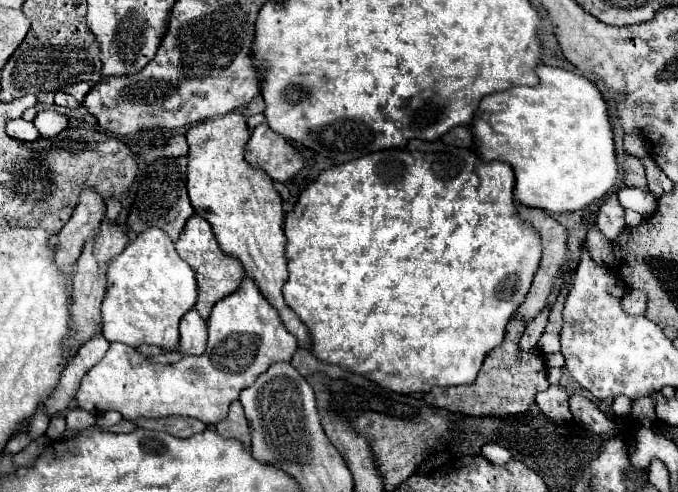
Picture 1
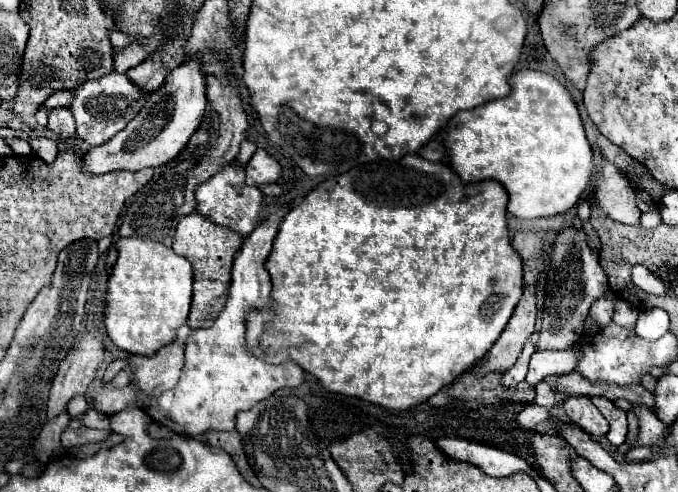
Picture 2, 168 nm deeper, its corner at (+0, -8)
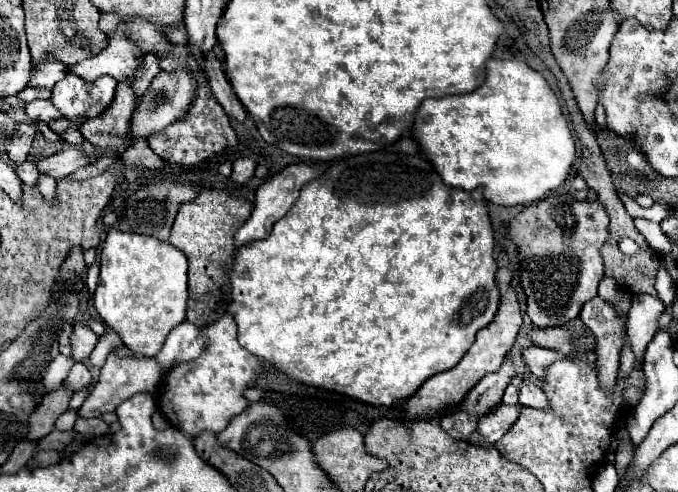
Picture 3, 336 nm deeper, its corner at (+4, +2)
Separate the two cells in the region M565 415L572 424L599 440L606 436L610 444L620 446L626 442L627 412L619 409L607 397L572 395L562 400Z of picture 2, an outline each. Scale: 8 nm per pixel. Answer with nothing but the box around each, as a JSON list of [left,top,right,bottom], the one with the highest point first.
[[562,395,609,440],[591,396,628,446]]

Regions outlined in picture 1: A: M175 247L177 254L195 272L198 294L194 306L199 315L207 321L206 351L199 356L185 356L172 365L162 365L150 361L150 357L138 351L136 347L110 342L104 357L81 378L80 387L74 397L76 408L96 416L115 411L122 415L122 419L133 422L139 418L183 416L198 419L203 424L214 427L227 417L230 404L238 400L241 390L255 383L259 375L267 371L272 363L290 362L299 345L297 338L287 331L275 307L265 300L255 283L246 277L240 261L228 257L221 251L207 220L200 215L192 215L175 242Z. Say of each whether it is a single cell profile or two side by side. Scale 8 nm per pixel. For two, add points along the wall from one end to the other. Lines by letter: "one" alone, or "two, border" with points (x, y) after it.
A: two, border (245, 275), (238, 287), (232, 293), (221, 298), (212, 307), (209, 316), (205, 319)

